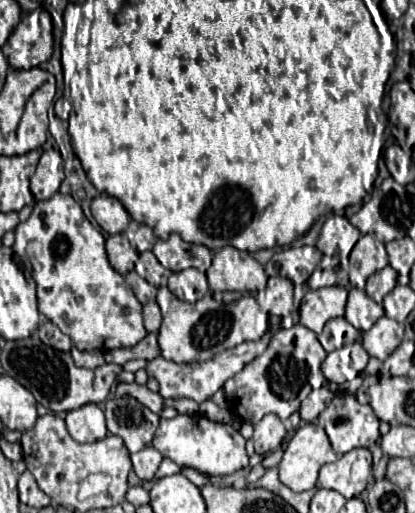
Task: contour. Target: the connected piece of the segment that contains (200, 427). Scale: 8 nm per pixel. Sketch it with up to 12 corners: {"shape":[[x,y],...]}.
{"shape":[[179,414],[153,446],[179,466],[231,474],[249,466],[231,424]]}

